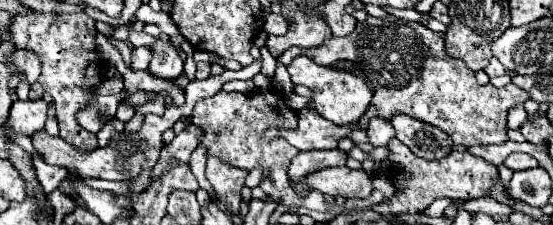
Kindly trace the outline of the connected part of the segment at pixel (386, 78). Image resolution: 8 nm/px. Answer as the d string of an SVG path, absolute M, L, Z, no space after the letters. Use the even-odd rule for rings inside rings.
M368 16L366 22L358 22L354 32L348 36L330 36L330 40L324 40L318 48L288 48L280 60L288 66L290 60L300 54L312 58L320 66L334 66L338 60L350 60L362 68L364 76L372 84L374 108L370 108L356 124L358 130L366 130L372 116L390 120L400 112L444 130L454 144L462 144L466 148L502 144L508 140L508 108L524 104L530 98L528 92L512 82L504 88L494 88L492 84L480 86L474 72L470 72L462 60L454 60L446 54L444 34L424 28L420 22L398 20L394 16Z

